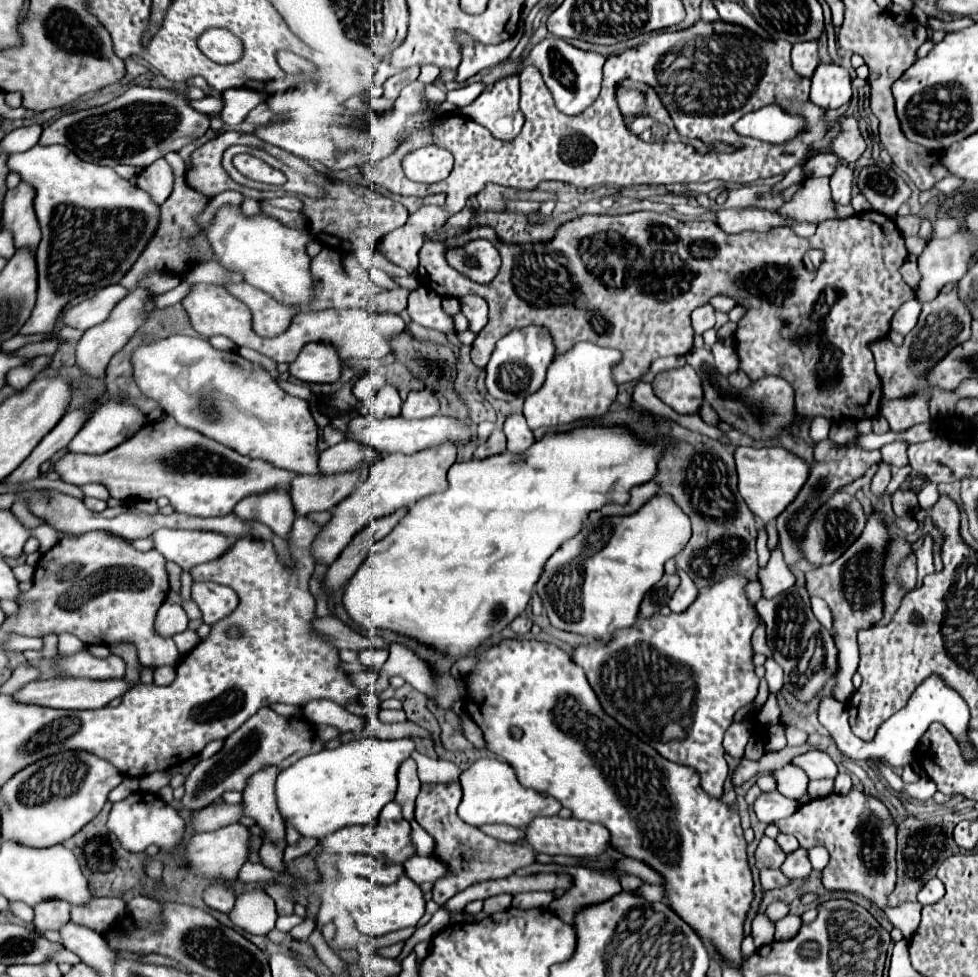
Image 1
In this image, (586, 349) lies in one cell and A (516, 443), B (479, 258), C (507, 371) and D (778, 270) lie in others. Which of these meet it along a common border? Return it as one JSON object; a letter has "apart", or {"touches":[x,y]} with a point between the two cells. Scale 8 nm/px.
{"A":{"touches":[526,423]},"B":"apart","C":{"touches":[544,379]},"D":{"touches":[600,346]}}

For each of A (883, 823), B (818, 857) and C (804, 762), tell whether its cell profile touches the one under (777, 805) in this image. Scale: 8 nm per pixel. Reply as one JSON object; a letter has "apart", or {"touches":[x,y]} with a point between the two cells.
{"A":{"touches":[788,816]},"B":"apart","C":"apart"}

